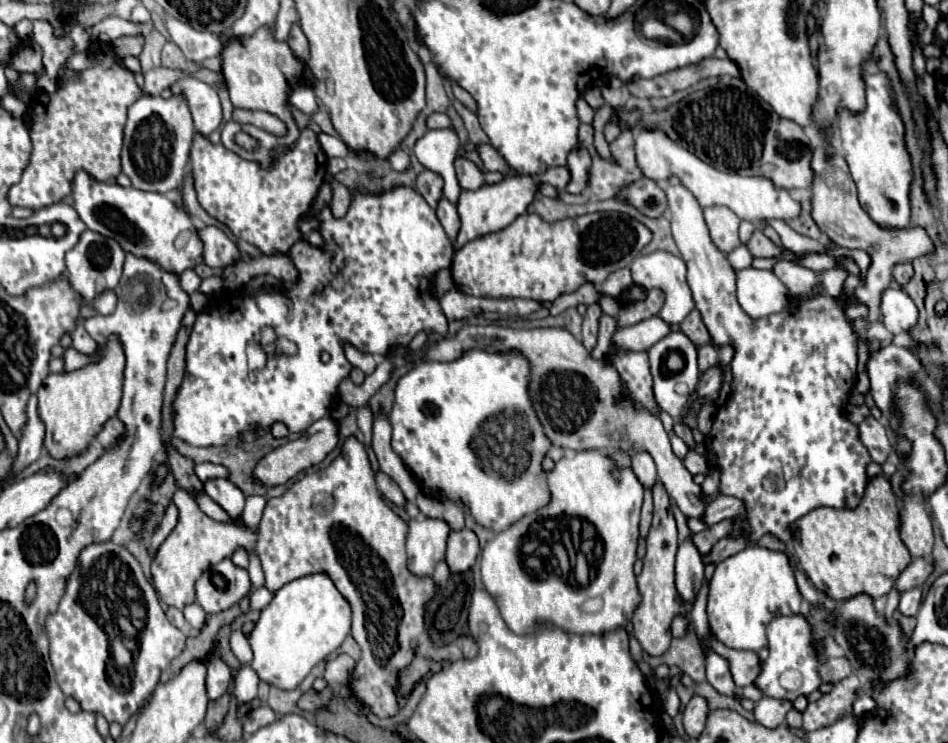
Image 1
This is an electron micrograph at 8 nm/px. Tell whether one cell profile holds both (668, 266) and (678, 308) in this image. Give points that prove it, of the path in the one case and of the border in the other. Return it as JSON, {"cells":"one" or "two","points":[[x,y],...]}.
{"cells":"one","points":[[677,287]]}

